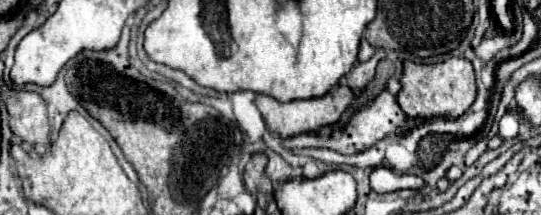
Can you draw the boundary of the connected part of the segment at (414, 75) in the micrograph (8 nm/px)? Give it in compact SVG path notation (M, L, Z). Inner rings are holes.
M450 58L446 62L435 64L418 64L406 60L403 63L403 74L400 78L400 92L396 96L402 112L414 120L428 120L428 118L458 118L462 116L476 98L476 84L474 84L474 68L472 62L466 58Z

